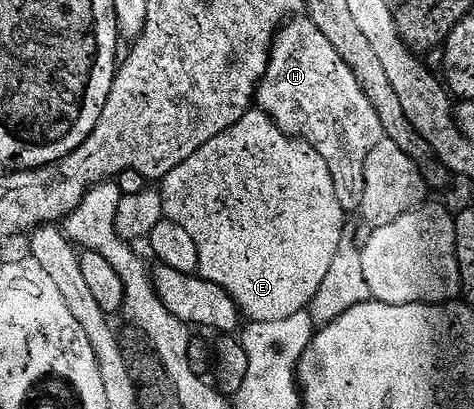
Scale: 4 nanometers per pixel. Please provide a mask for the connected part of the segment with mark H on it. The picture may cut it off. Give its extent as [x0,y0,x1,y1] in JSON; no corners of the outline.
[256,22,383,213]

